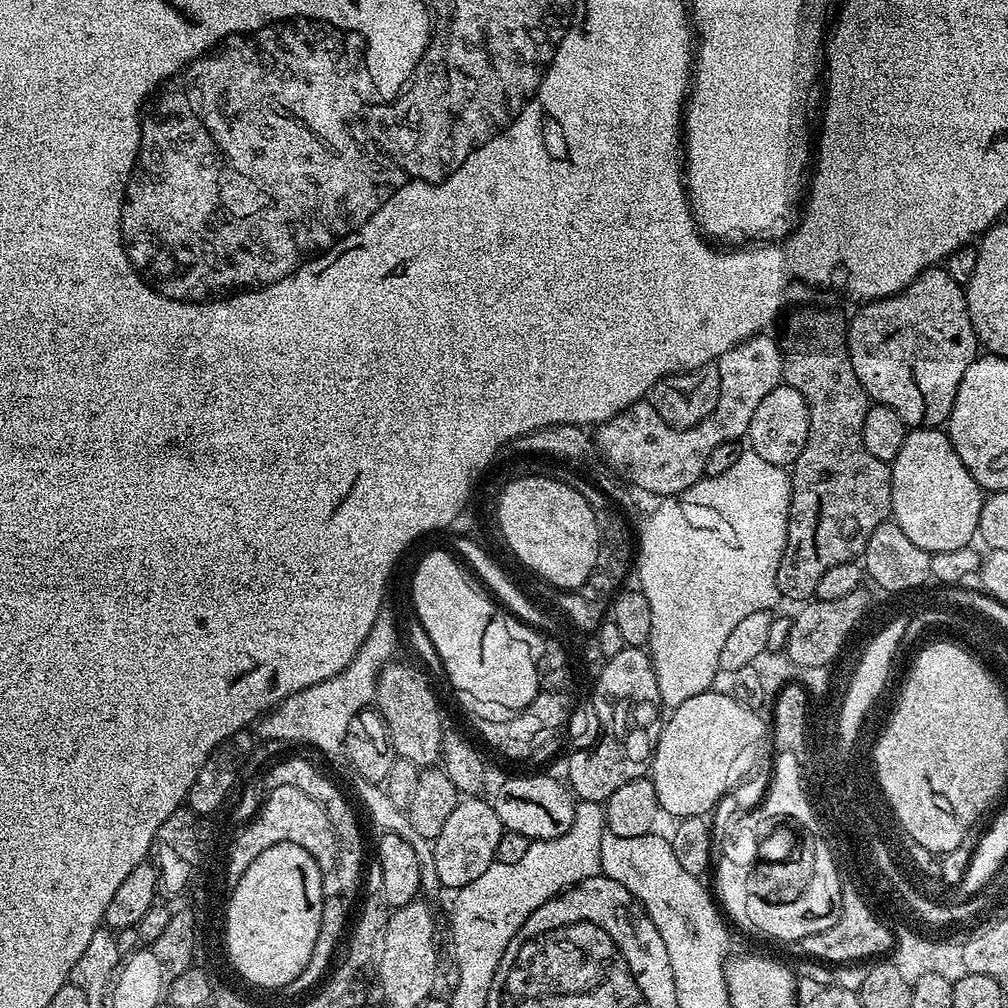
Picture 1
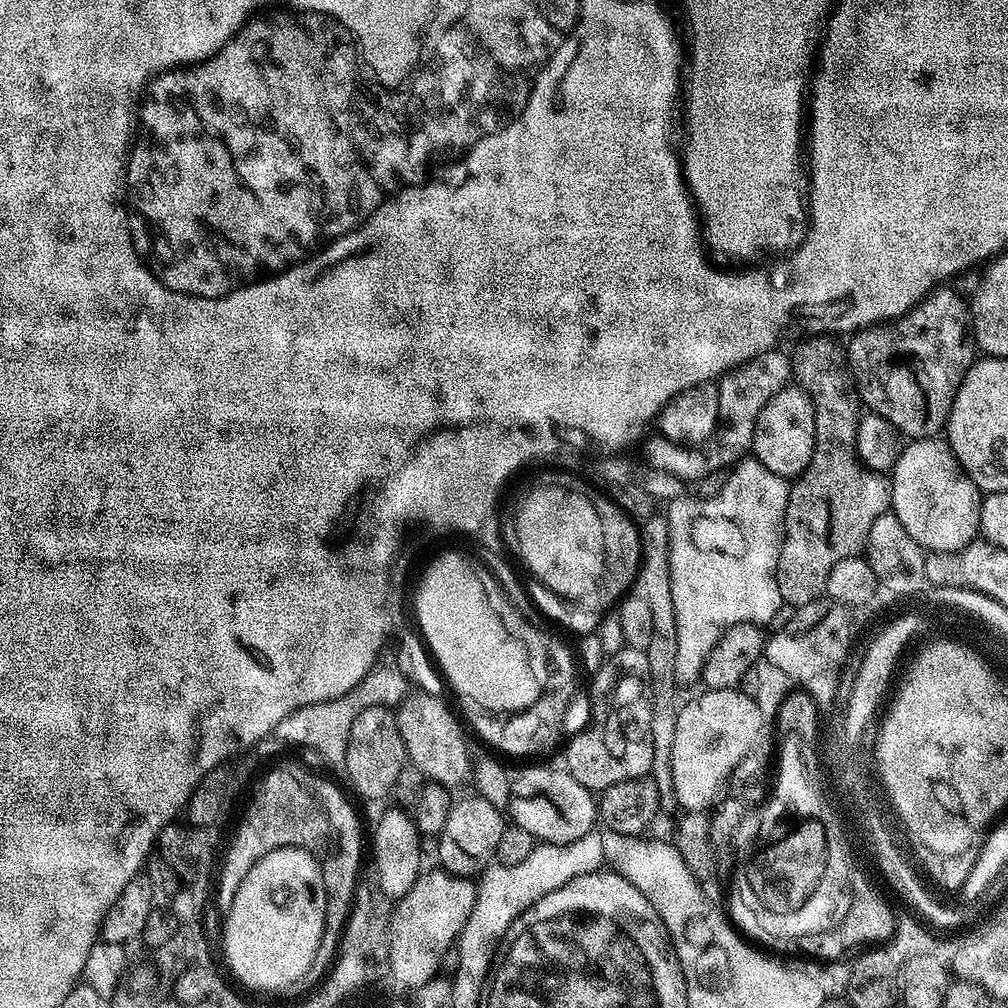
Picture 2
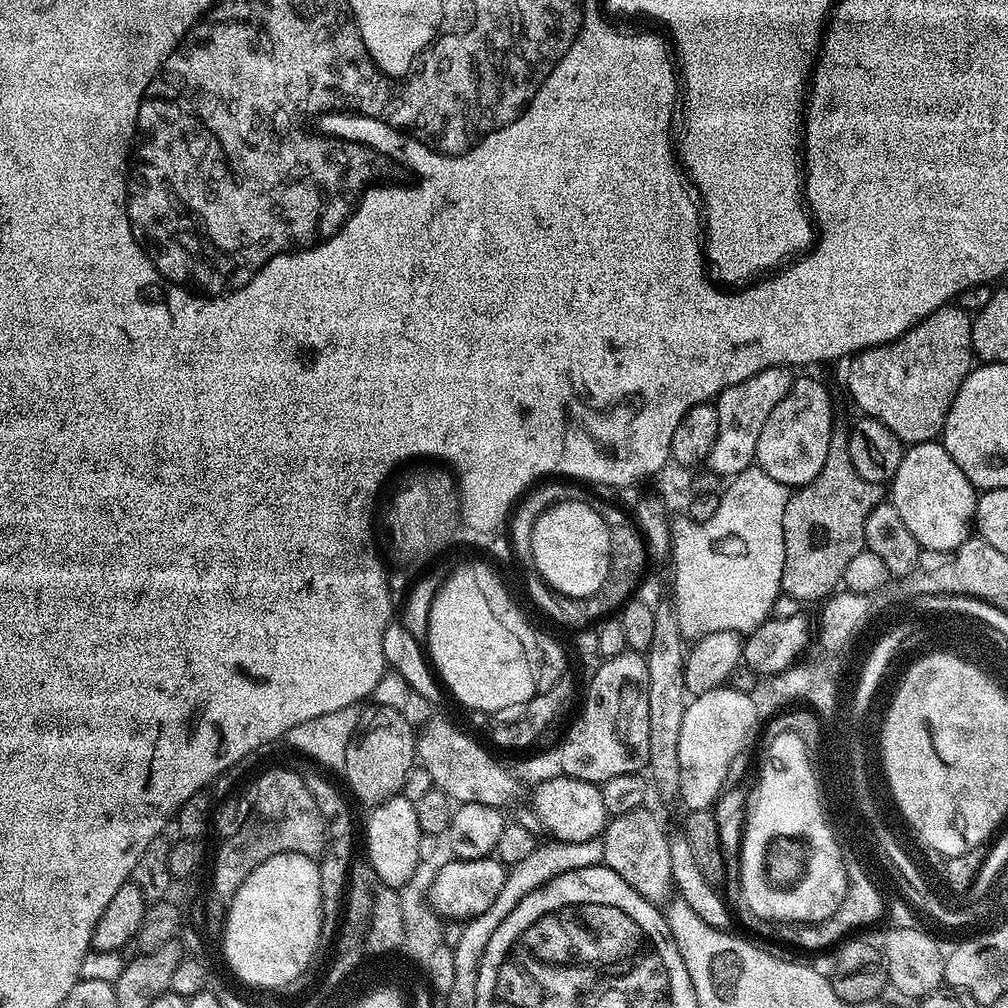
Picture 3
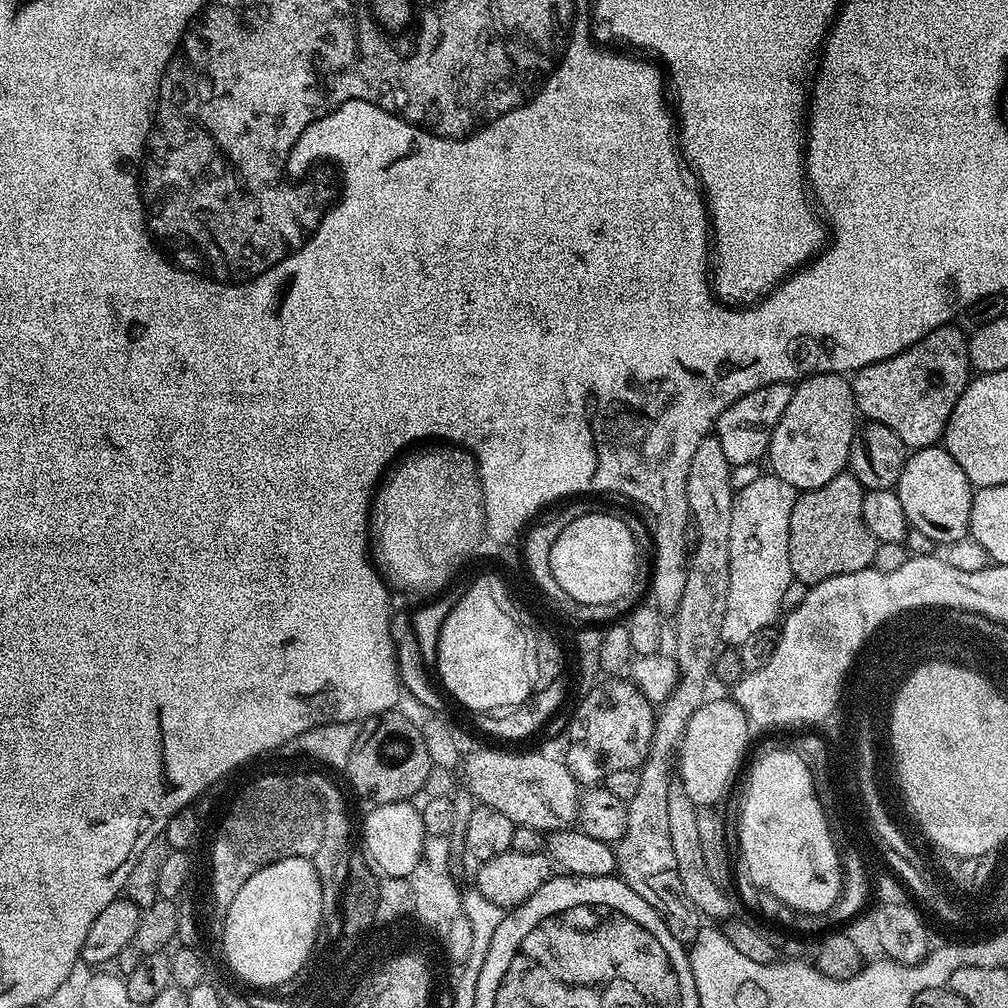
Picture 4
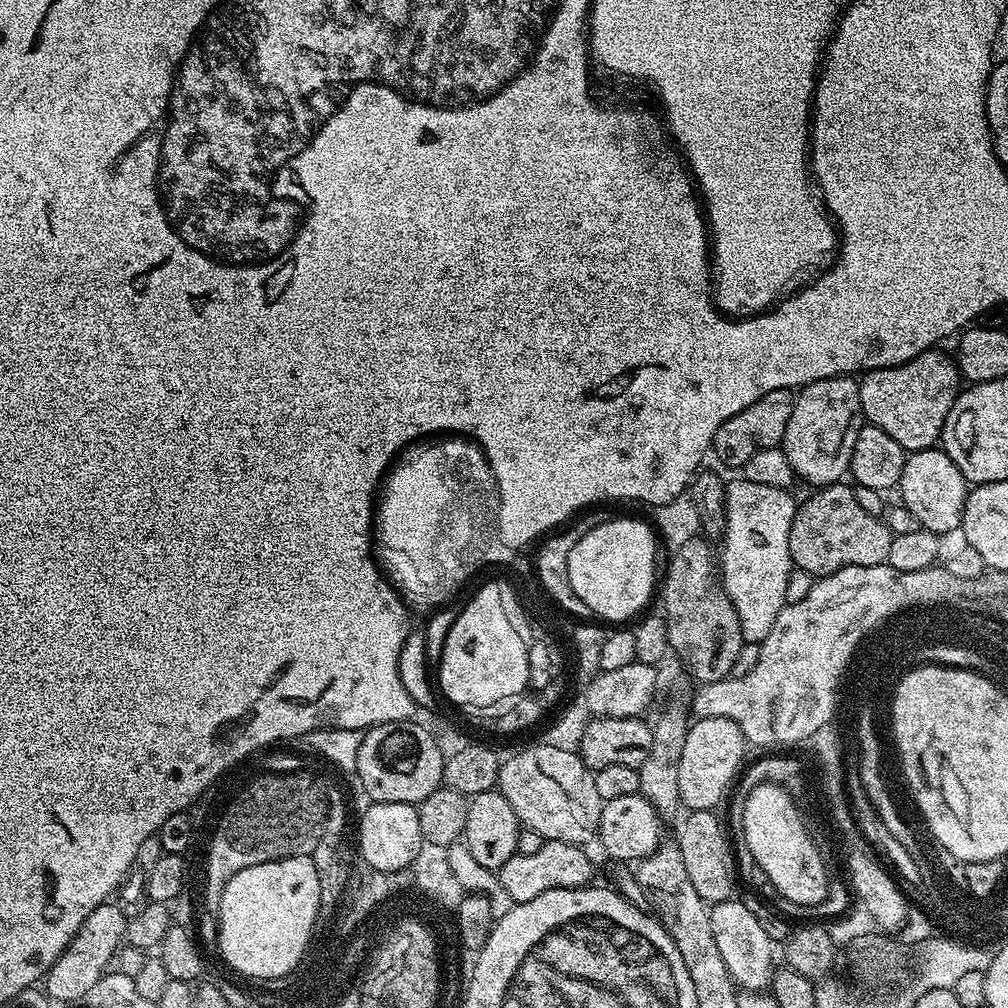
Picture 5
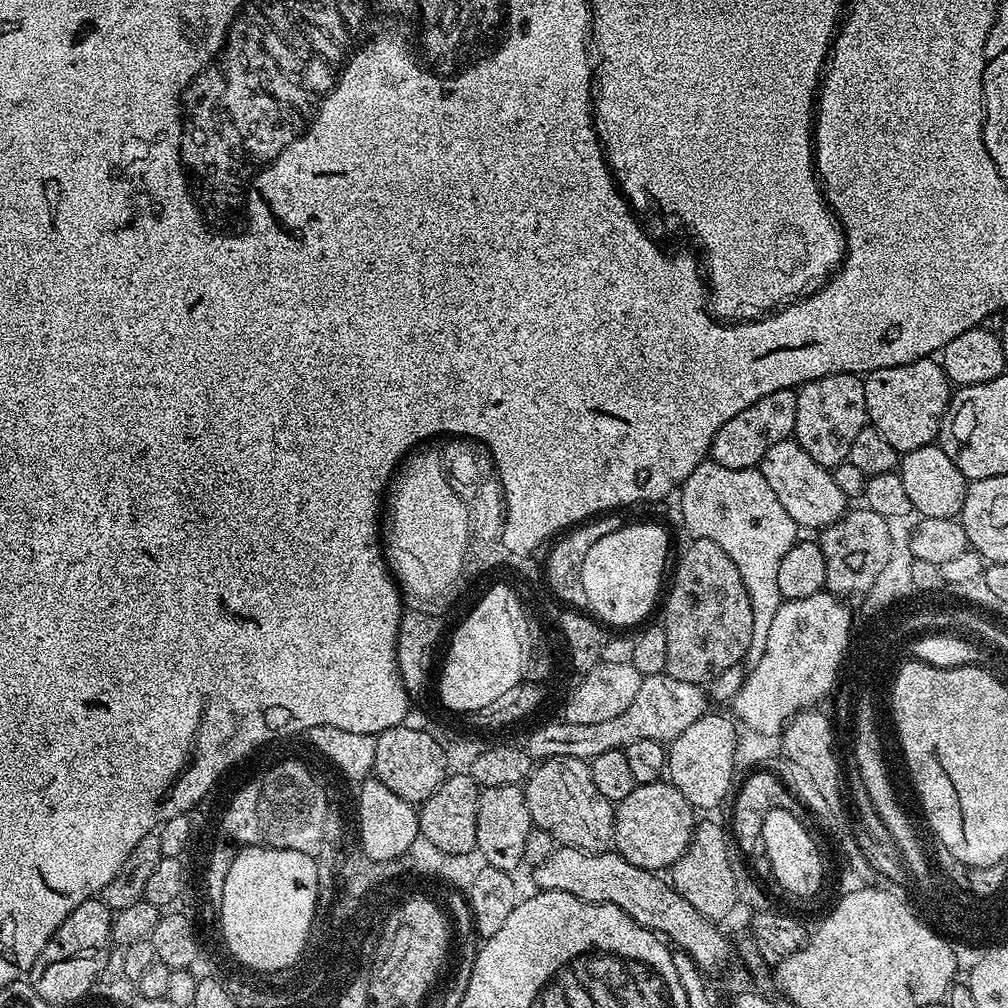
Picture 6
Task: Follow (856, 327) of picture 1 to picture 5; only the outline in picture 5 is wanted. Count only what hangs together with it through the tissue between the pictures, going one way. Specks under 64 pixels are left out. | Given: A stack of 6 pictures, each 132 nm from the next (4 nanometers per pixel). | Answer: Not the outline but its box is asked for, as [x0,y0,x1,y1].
[859,350,962,453]

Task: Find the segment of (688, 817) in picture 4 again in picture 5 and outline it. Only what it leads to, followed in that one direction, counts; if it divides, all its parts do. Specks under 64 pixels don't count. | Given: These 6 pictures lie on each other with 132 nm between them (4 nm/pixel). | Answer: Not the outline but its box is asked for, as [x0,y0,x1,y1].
[709,898,776,991]

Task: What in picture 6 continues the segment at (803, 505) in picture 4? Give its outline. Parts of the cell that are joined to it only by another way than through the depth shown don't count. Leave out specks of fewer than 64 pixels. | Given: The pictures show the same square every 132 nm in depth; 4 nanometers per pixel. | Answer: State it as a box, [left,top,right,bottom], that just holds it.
[818,506,891,598]

